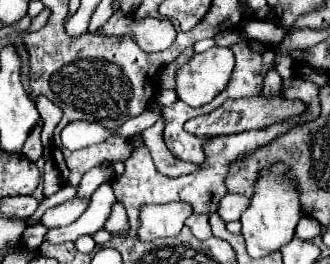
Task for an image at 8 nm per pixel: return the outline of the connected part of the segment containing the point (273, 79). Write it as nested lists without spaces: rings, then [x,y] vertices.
[[[273,63],[273,67],[267,71],[267,75],[265,75],[265,89],[263,89],[263,97],[273,97],[277,91],[279,91],[279,87],[283,85],[283,77],[277,73],[277,69],[275,69],[275,63]]]

